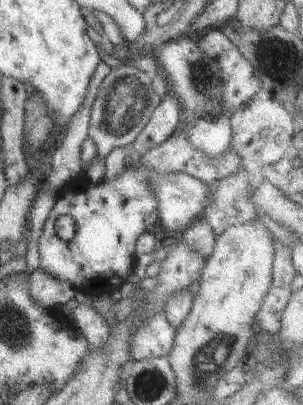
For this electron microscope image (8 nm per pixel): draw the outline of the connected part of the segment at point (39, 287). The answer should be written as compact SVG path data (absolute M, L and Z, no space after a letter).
M42 267L31 274L31 297L42 308L48 304L64 305L70 298L75 298L76 291L71 282L50 274Z

